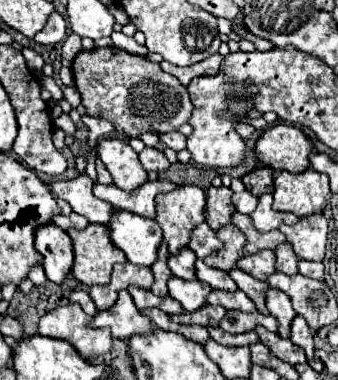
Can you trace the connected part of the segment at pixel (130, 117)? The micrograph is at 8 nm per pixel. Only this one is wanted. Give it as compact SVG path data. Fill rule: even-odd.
M116 47L82 51L72 63L74 85L82 95L82 105L90 117L114 121L116 133L132 139L140 133L168 133L188 123L192 115L192 101L180 81L160 69L146 57L130 55Z

